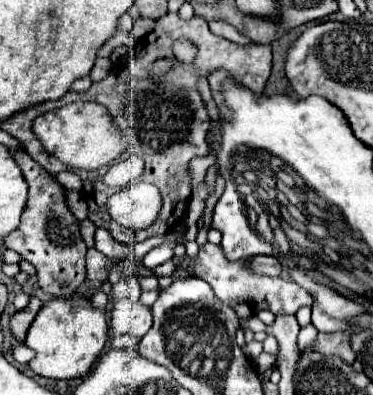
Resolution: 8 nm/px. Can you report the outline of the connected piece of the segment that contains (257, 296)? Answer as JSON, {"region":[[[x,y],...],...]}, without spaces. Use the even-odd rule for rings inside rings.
{"region":[[[203,244],[197,252],[197,256],[173,256],[171,258],[175,268],[187,270],[197,278],[203,278],[205,282],[211,284],[215,295],[222,301],[233,306],[238,316],[248,319],[258,313],[258,311],[271,310],[273,314],[295,314],[301,306],[311,306],[315,302],[313,294],[295,284],[293,280],[285,278],[271,278],[265,274],[254,274],[249,270],[249,258],[239,260],[227,260],[223,254],[223,248],[217,244]]]}

